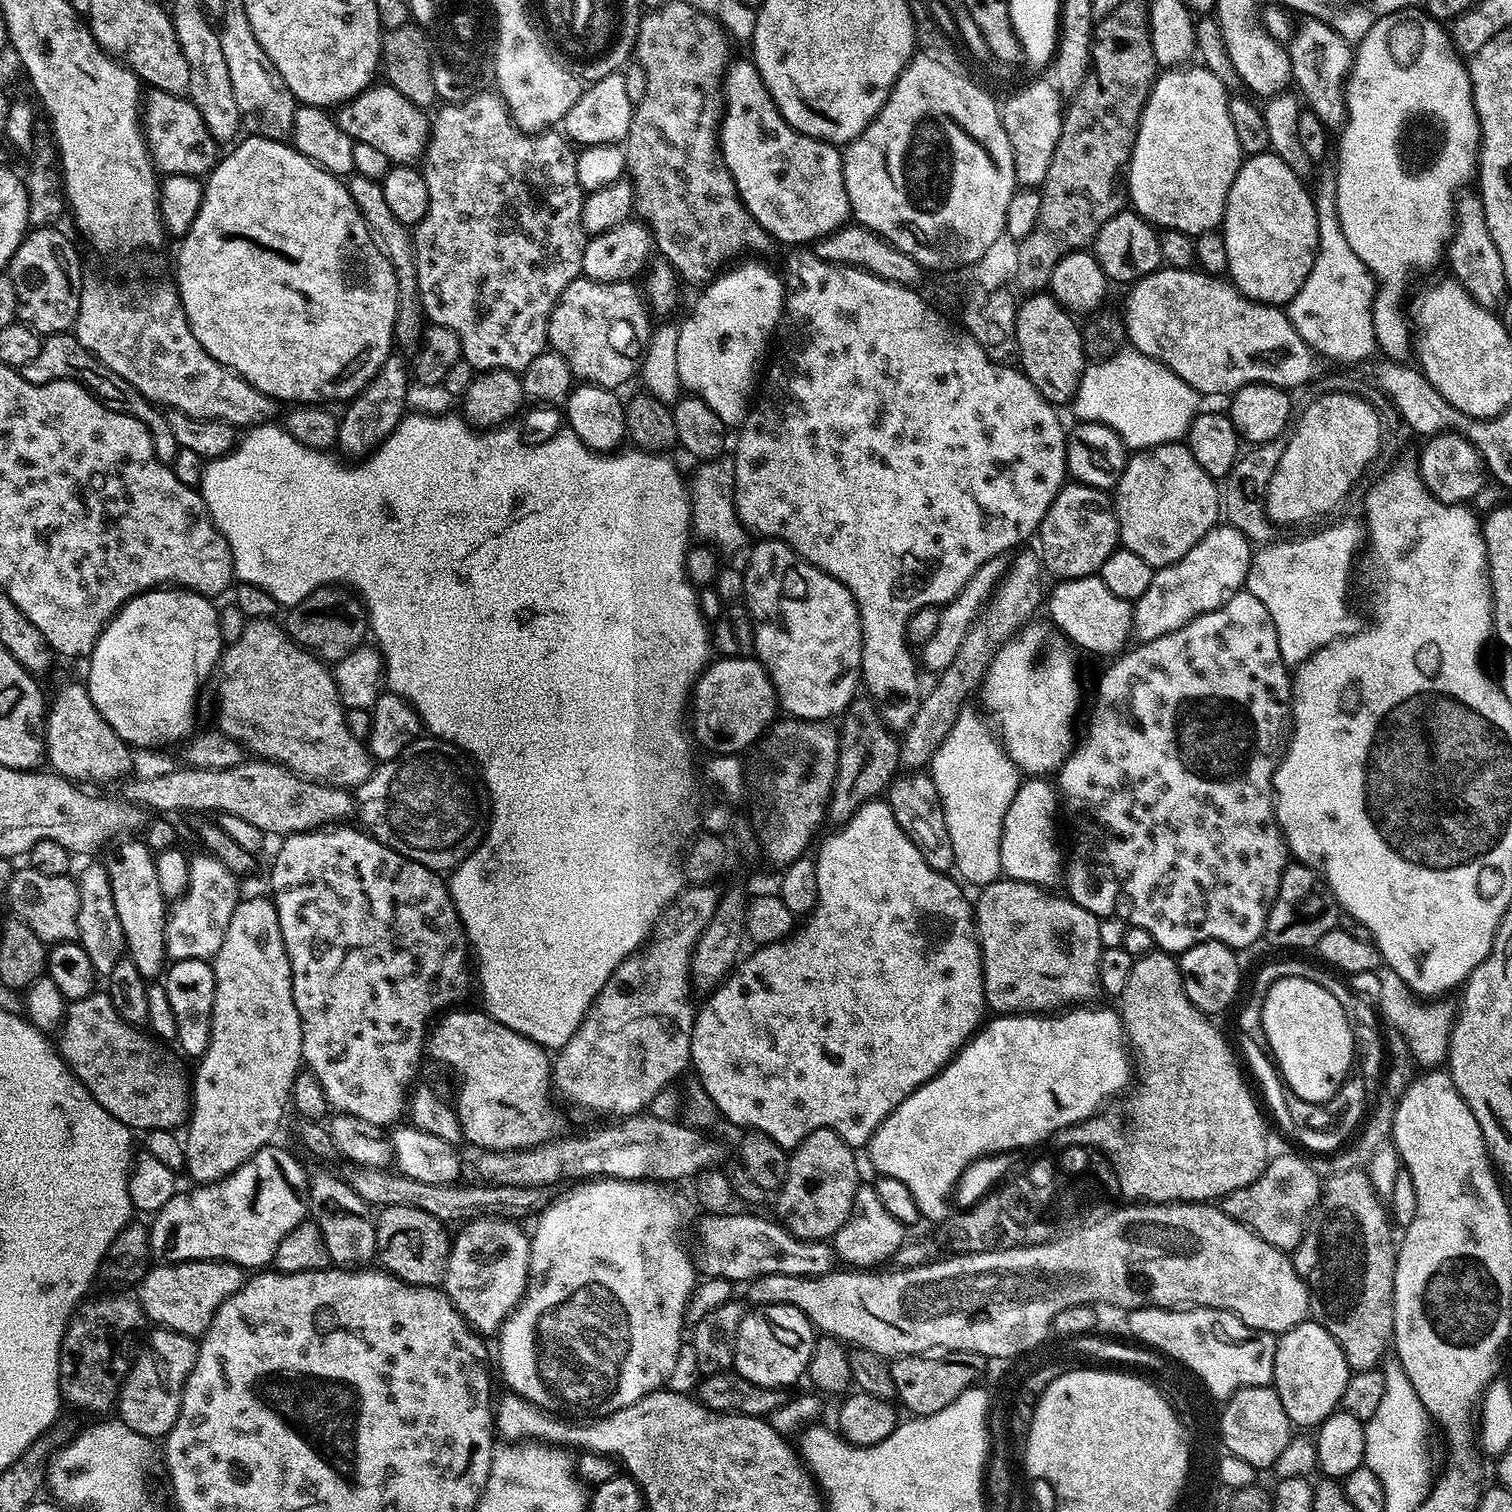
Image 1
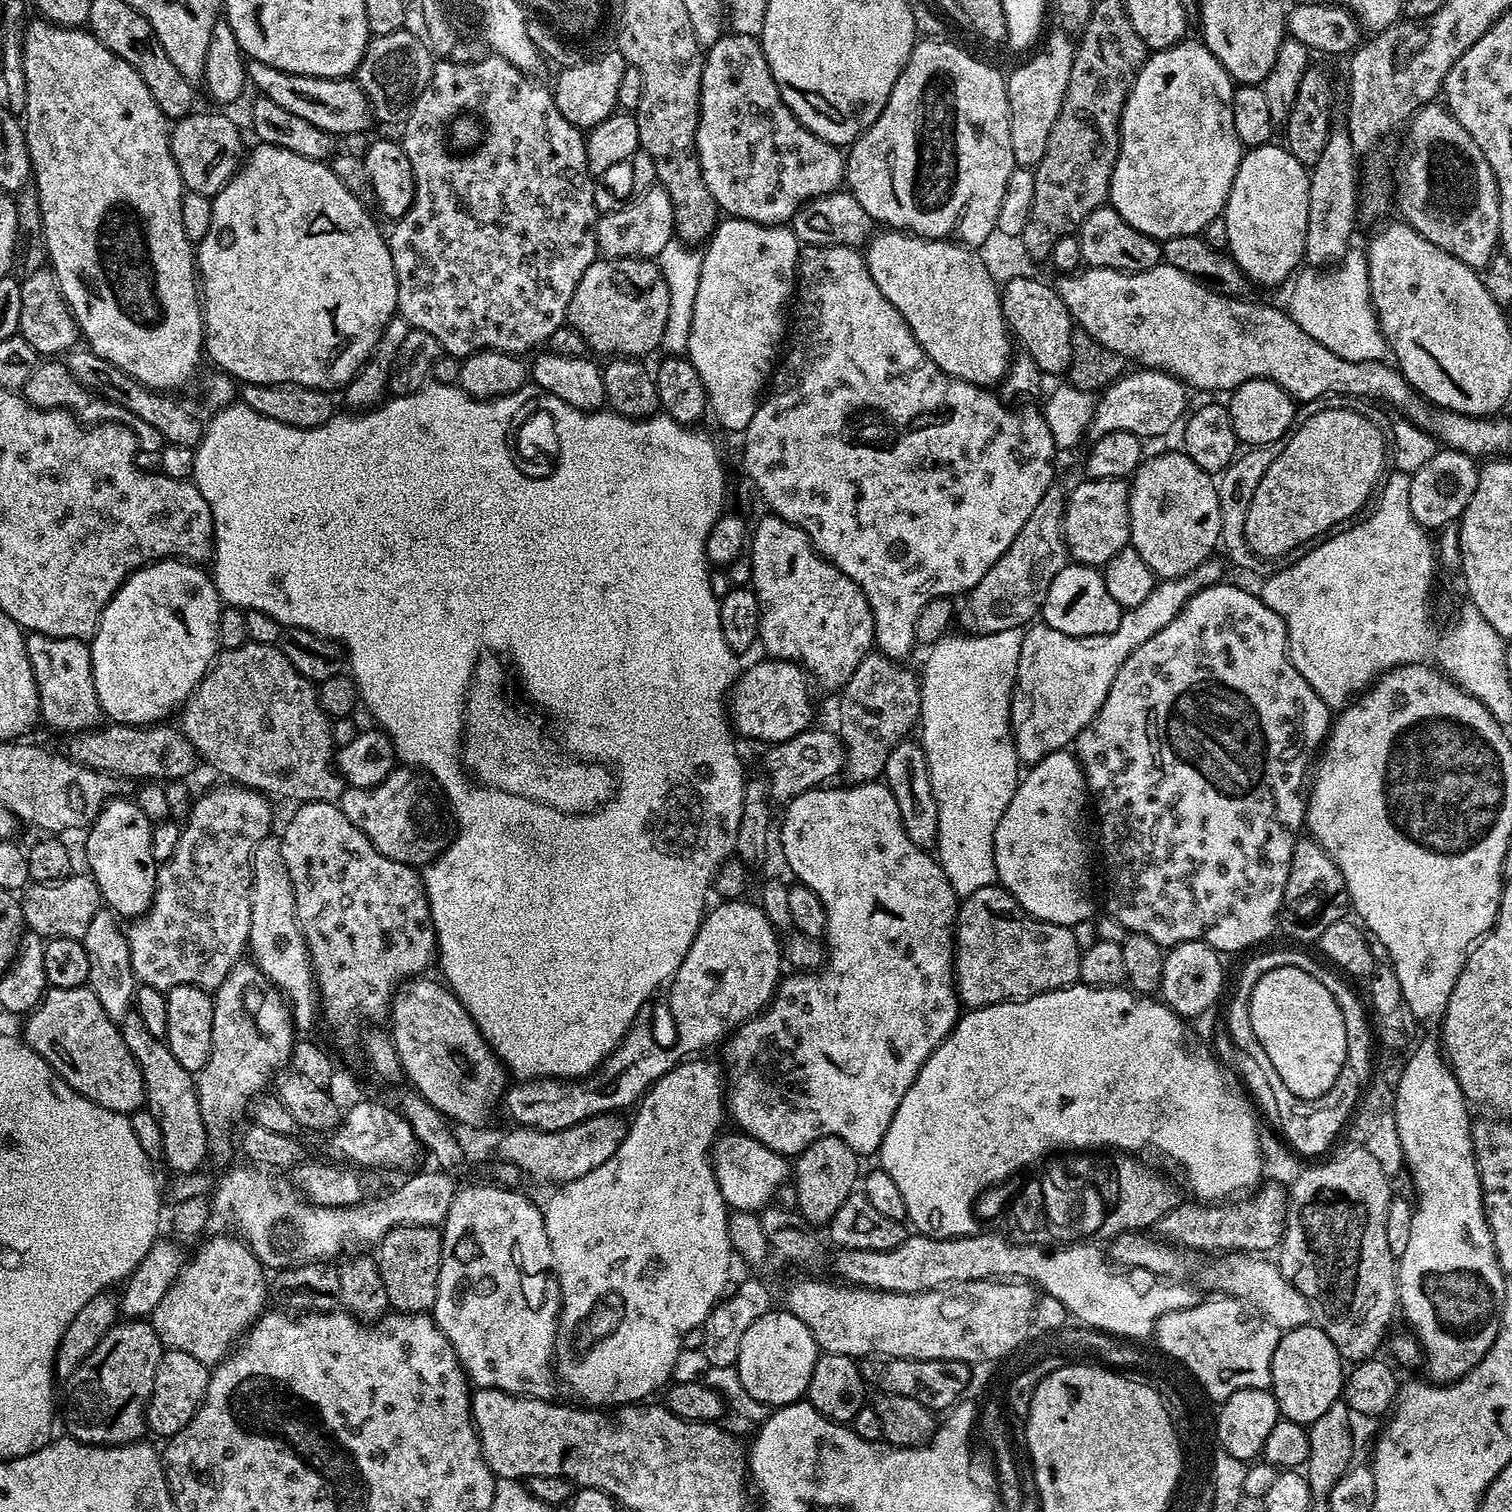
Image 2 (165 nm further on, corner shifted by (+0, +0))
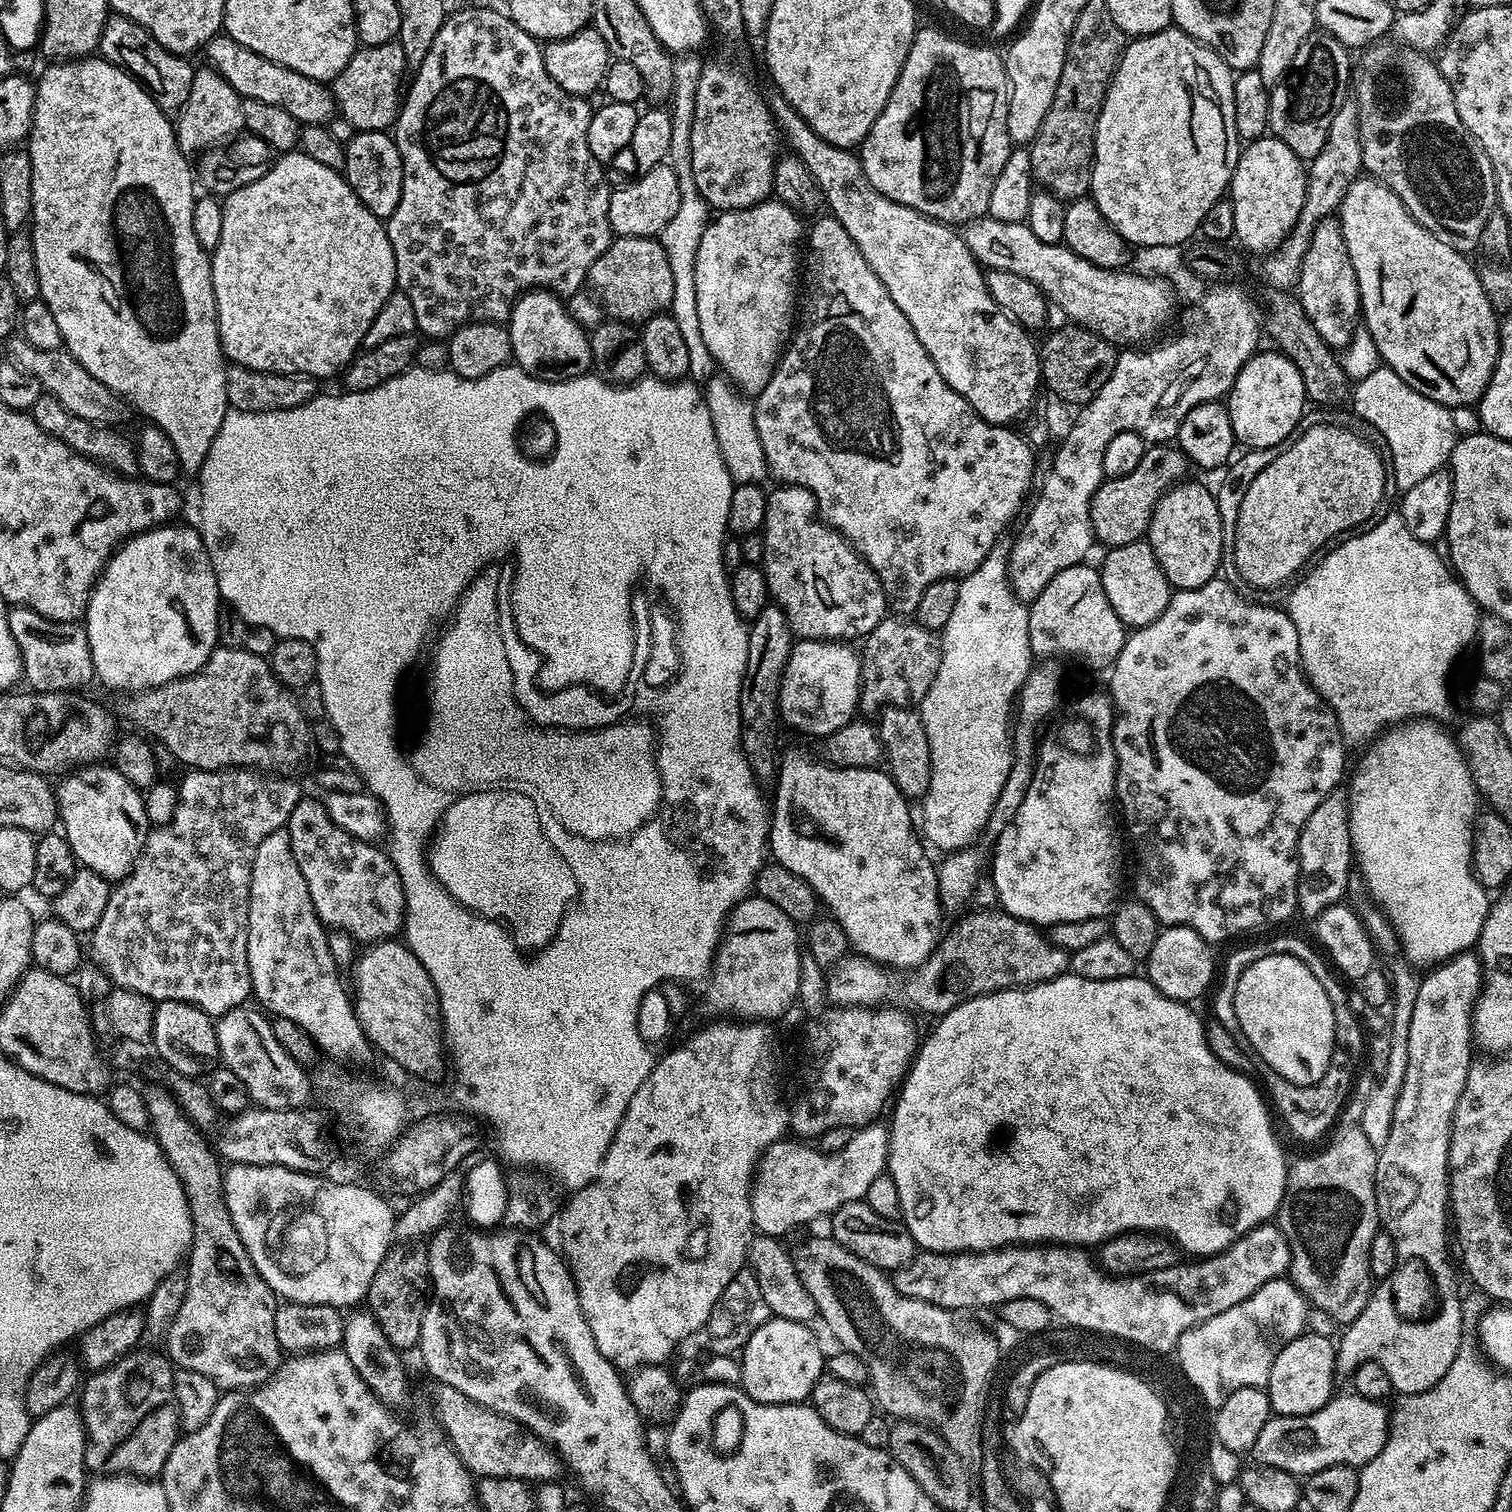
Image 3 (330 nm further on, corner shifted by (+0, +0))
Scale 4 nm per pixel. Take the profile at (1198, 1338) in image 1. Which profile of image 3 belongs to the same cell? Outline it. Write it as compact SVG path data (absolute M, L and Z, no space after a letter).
M1281 1278L1266 1282L1246 1302L1238 1302L1238 1306L1230 1306L1222 1314L1214 1314L1206 1322L1202 1322L1195 1327L1195 1332L1189 1332L1183 1338L1181 1344L1181 1356L1183 1356L1183 1367L1188 1369L1188 1375L1192 1380L1203 1388L1207 1407L1215 1410L1226 1402L1229 1392L1239 1388L1263 1388L1267 1389L1268 1379L1270 1378L1270 1366L1274 1366L1274 1358L1286 1344L1294 1338L1305 1335L1308 1328L1308 1318L1310 1315L1310 1305L1291 1279Z

